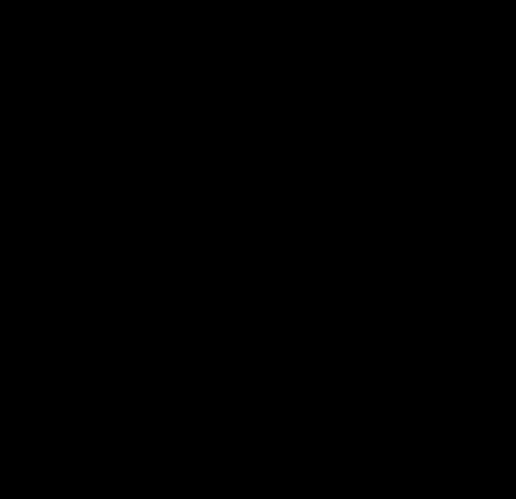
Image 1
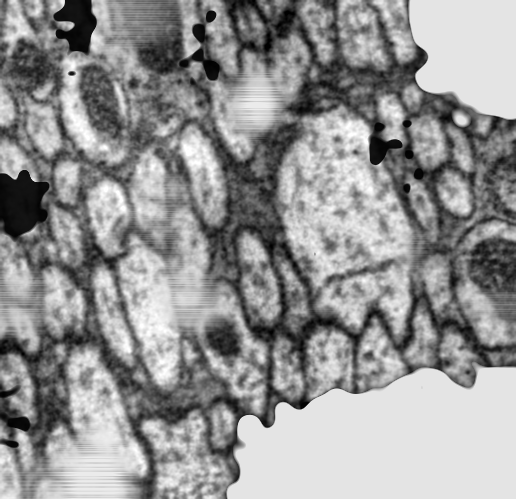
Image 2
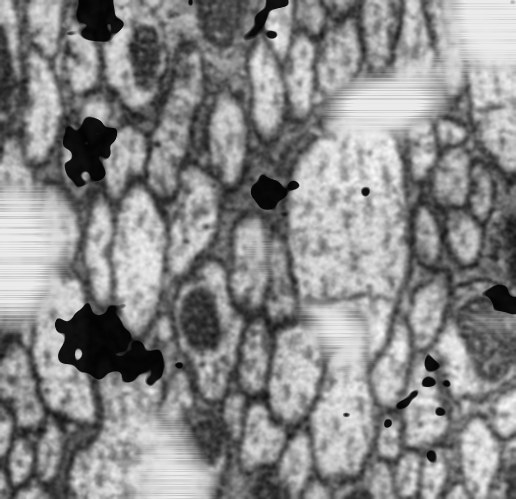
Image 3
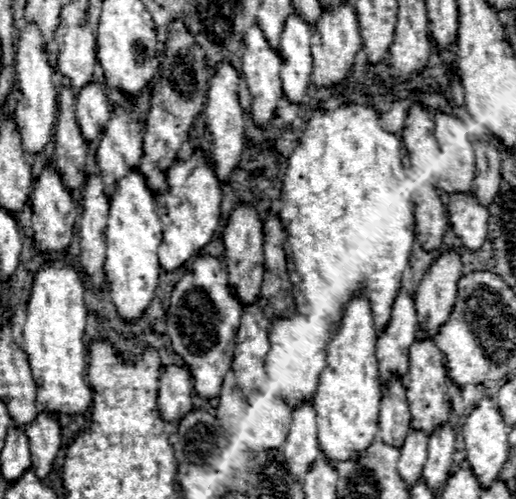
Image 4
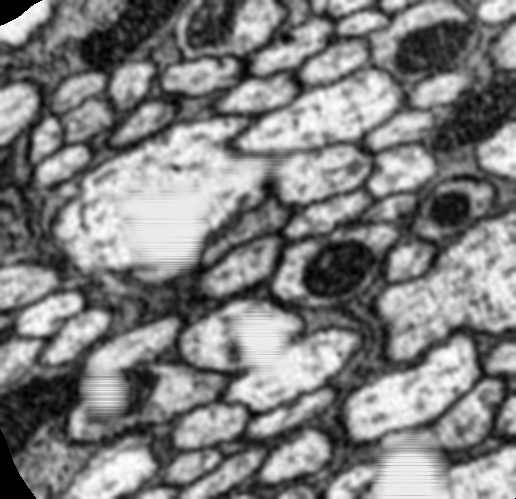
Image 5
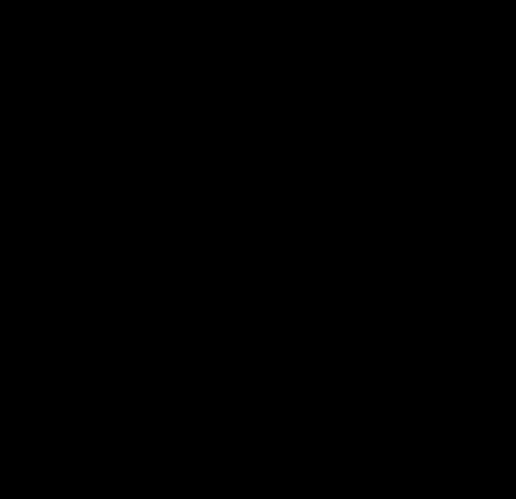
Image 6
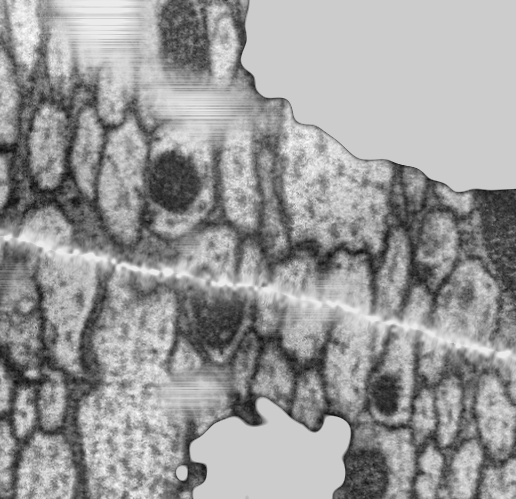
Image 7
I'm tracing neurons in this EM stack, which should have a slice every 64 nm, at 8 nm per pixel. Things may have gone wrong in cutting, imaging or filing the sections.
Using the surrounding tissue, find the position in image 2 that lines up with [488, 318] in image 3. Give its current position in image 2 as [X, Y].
[498, 255]

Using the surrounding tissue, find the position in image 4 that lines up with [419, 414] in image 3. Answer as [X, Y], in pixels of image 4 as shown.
[423, 408]

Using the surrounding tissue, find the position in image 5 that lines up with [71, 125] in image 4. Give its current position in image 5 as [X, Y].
[228, 472]

